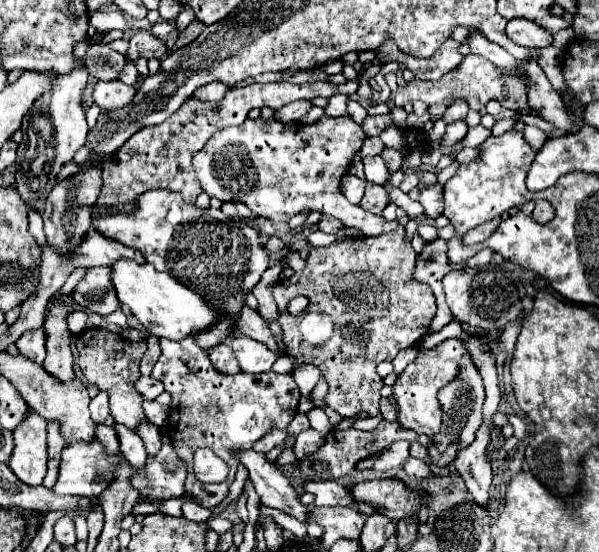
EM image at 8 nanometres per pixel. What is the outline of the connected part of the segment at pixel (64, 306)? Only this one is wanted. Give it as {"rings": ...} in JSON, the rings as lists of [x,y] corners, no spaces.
{"rings":[[[62,294],[52,300],[50,312],[44,318],[44,330],[46,330],[46,360],[44,368],[46,372],[54,374],[56,378],[70,380],[74,378],[72,370],[72,348],[74,334],[68,330],[68,316],[76,310],[76,300],[72,294]]]}

